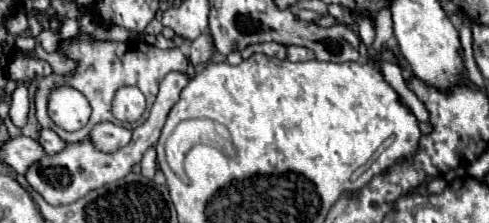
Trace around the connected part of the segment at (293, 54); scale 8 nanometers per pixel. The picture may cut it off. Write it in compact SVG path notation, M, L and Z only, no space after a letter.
M290 45L288 47L288 61L310 61L314 59L314 51L308 47L296 47Z

